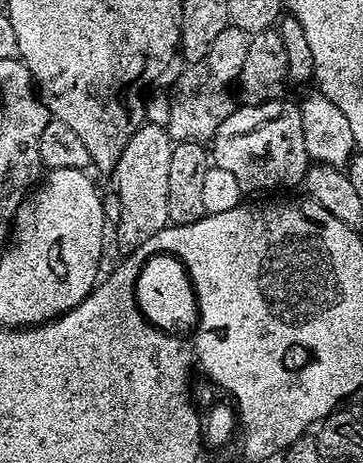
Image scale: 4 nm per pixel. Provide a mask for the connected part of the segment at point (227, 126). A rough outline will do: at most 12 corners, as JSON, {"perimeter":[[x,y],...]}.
{"perimeter":[[235,106],[213,166],[243,193],[303,186],[302,109]]}

